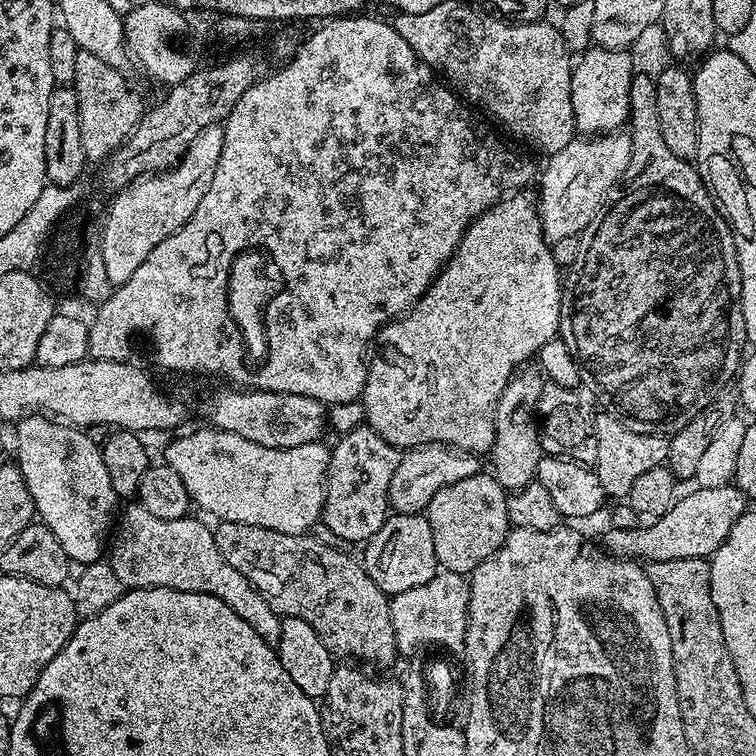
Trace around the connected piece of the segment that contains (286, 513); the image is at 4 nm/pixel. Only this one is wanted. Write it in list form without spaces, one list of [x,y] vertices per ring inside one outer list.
[[[203,427],[170,441],[163,456],[182,478],[197,509],[216,516],[217,521],[242,522],[295,536],[311,533],[321,523],[330,455],[327,443],[271,448],[258,446],[242,434]]]

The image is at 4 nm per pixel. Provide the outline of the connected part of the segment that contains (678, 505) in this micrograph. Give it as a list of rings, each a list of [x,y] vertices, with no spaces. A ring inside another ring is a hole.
[[[735,483],[709,488],[693,487],[679,497],[666,510],[666,514],[655,517],[649,528],[612,528],[604,536],[603,551],[609,556],[619,556],[621,560],[637,562],[653,560],[681,560],[682,558],[711,558],[726,542],[734,522],[742,518],[746,511],[746,497]]]

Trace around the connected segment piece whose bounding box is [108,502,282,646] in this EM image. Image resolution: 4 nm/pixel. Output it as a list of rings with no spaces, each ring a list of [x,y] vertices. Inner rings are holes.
[[[138,502],[129,504],[132,505],[121,511],[108,550],[108,563],[125,588],[173,588],[222,598],[242,622],[254,629],[254,634],[258,634],[262,642],[273,646],[278,642],[282,617],[270,610],[266,598],[258,594],[256,587],[242,578],[226,558],[222,558],[216,533],[211,527],[207,528],[200,520],[192,520],[191,515],[158,518]]]

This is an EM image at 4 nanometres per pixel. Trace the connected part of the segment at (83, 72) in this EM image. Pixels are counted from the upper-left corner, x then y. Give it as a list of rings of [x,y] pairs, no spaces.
[[[80,52],[74,66],[74,82],[71,87],[76,89],[78,98],[78,114],[80,115],[80,129],[82,130],[82,146],[89,162],[103,162],[112,153],[117,152],[124,145],[124,141],[138,126],[138,122],[146,111],[146,104],[140,101],[138,93],[132,89],[132,84],[123,76],[120,68],[102,62],[102,58],[94,58],[94,54]]]

